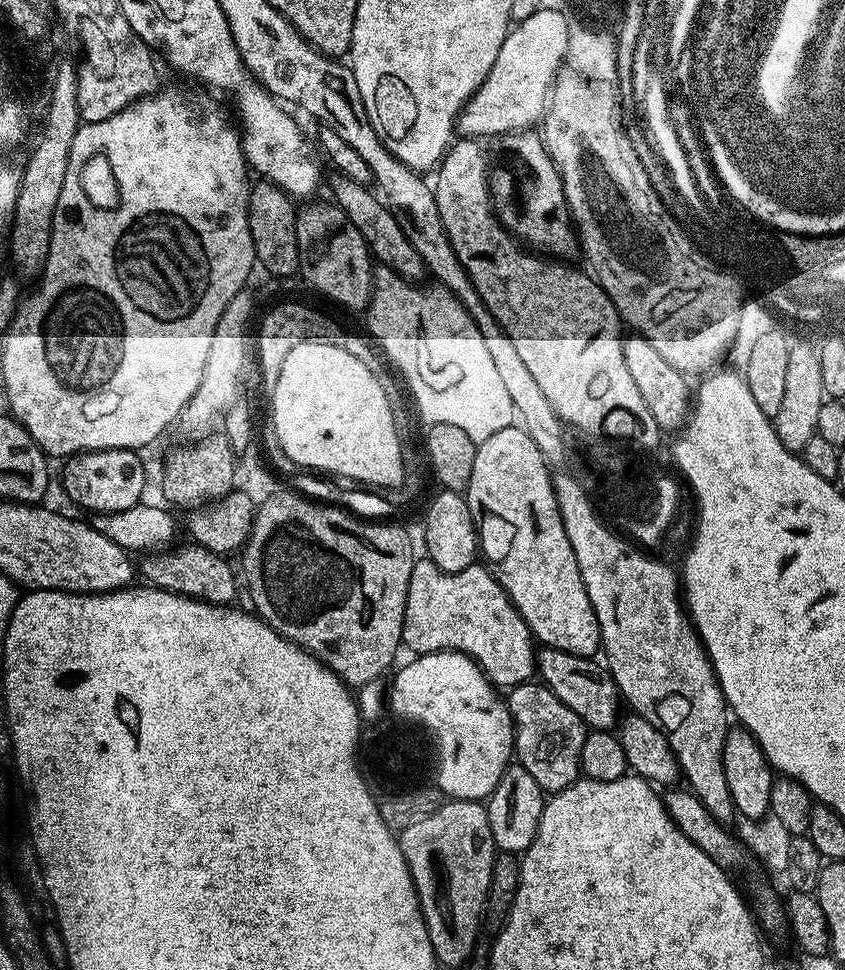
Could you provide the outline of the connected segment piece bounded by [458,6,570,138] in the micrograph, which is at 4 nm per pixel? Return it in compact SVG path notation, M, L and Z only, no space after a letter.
M541 6L534 14L530 14L530 18L519 21L509 31L507 38L502 42L502 50L498 50L498 58L494 58L490 74L482 82L480 89L464 103L458 121L458 132L461 137L485 138L484 136L500 136L503 132L518 133L531 129L543 121L552 85L557 72L565 63L564 55L568 52L569 21L569 17L564 17L558 9Z

